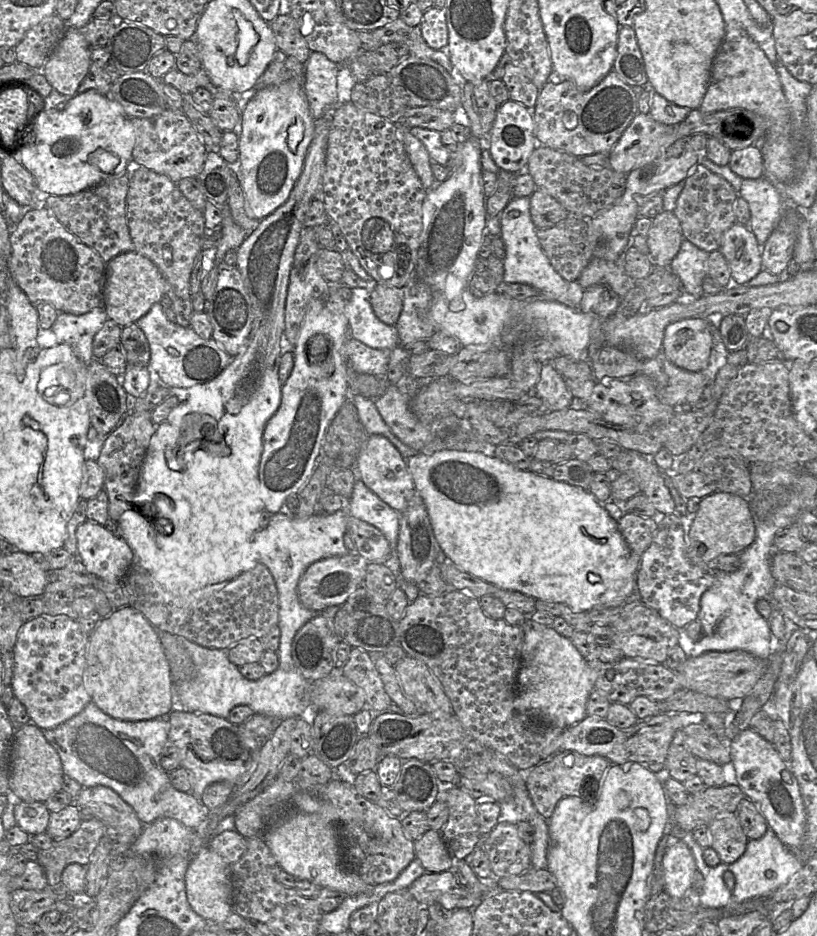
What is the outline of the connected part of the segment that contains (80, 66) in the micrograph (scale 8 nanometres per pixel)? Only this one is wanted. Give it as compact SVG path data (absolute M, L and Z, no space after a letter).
M68 27L42 67L42 73L54 90L65 96L77 92L91 65L91 48L83 33Z

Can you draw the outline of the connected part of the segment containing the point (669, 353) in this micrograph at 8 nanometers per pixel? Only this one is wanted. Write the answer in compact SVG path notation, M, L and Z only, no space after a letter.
M685 318L670 323L664 331L663 352L676 366L691 372L708 368L715 326L705 318Z

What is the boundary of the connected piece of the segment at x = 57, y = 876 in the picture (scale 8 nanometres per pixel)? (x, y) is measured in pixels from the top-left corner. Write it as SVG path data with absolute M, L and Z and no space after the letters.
M97 818L82 821L71 836L54 840L50 848L39 850L37 862L44 870L49 887L61 882L62 872L67 865L77 863L87 866L106 832L106 825Z

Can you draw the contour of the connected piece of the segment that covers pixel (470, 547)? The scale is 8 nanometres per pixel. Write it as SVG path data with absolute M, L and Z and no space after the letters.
M442 450L416 453L407 460L438 547L459 569L500 589L562 603L573 612L622 606L635 594L638 557L631 555L618 522L589 490L518 469L481 452Z

